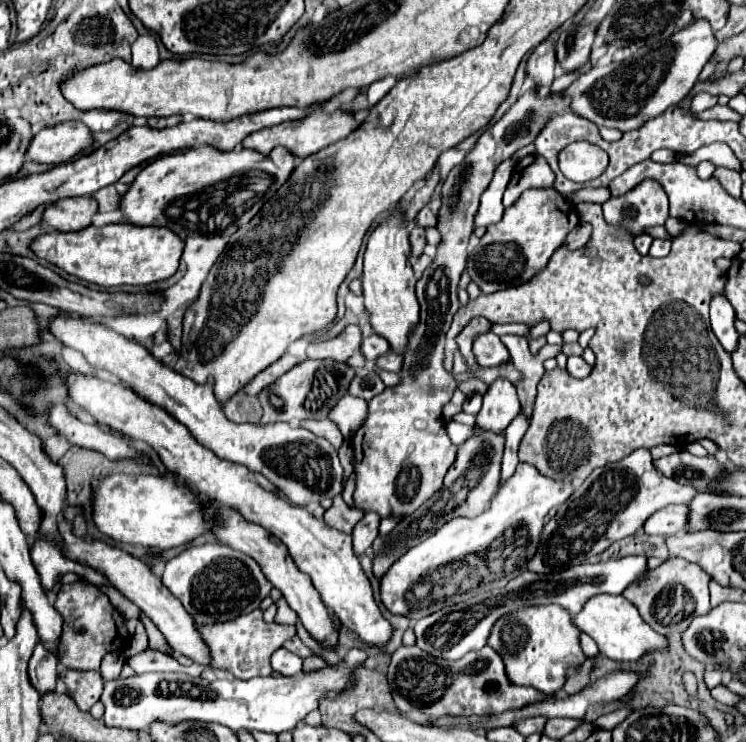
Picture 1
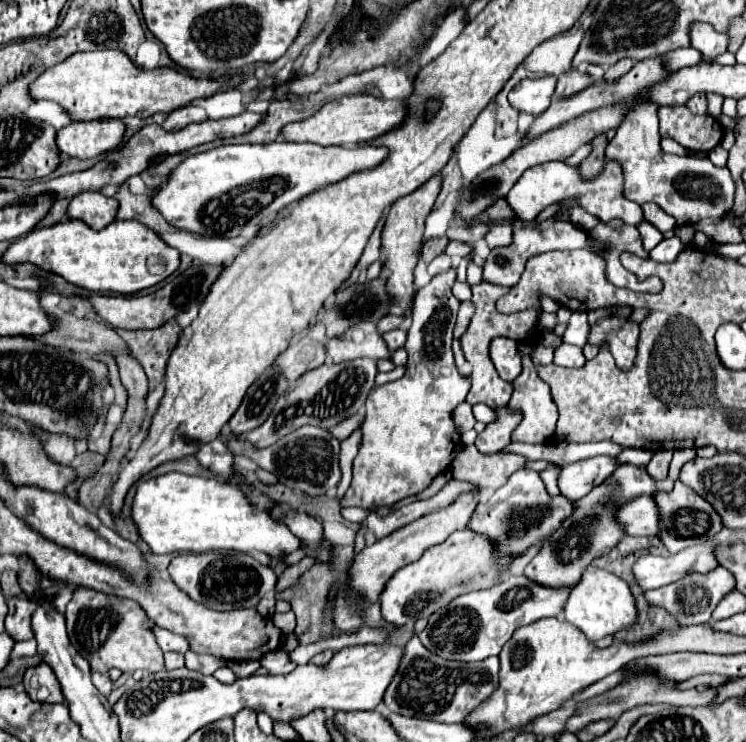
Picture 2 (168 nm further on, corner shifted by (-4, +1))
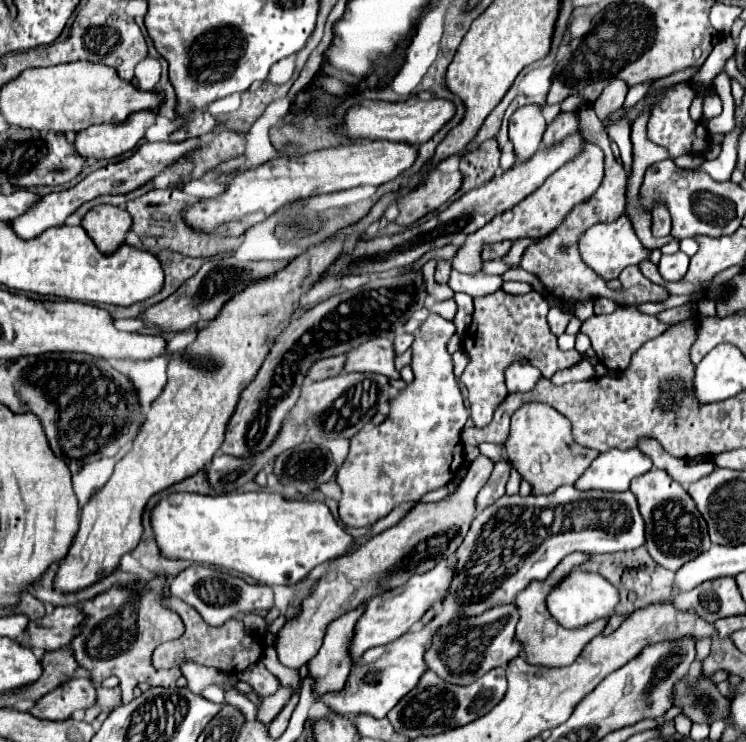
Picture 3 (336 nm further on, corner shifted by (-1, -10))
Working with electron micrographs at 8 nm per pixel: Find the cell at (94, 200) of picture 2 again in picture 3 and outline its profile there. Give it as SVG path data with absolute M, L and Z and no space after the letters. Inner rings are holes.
M96 206L82 218L82 228L100 248L100 252L110 254L122 242L124 234L130 230L130 214L118 206Z

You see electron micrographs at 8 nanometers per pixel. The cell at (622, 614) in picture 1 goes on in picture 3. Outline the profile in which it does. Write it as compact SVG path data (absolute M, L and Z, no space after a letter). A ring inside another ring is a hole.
M574 570L560 582L560 586L556 586L556 590L552 590L546 602L548 602L550 614L564 628L582 628L584 624L610 618L618 606L618 598L620 598L618 590L612 584L608 584L608 580L604 580L600 574Z

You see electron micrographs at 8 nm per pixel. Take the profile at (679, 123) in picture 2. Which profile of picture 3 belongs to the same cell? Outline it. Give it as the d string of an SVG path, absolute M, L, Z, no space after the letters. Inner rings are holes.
M678 82L674 88L666 92L666 98L660 100L660 104L652 110L648 120L648 138L654 144L660 144L668 148L672 158L678 158L682 154L704 154L710 146L710 134L702 122L694 122L688 114L688 108L694 100L692 88L688 88L688 82Z

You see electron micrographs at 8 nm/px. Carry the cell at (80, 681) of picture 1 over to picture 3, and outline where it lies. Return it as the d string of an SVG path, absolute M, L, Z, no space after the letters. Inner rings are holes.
M96 686L96 692L98 692L96 704L100 708L116 708L120 704L120 688L102 688L102 686Z

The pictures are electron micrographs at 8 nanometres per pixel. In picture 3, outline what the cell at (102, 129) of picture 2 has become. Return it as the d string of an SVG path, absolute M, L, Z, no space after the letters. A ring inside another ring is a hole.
M134 112L124 124L98 124L76 134L74 148L84 158L116 158L132 150L154 124L154 112Z

